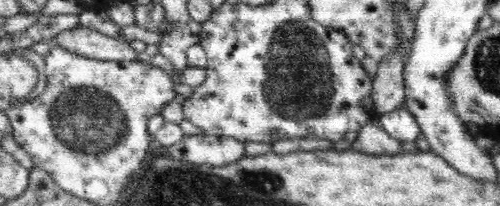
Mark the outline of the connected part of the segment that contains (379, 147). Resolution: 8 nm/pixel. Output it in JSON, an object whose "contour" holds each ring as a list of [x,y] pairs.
{"contour":[[[370,122],[358,132],[358,137],[352,142],[351,149],[359,153],[389,156],[401,154],[404,151],[400,140],[389,136],[381,126],[373,126]]]}

